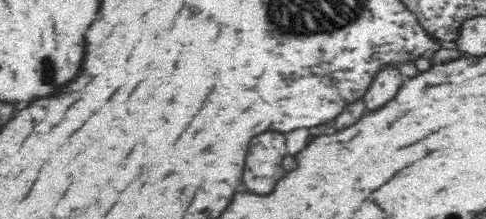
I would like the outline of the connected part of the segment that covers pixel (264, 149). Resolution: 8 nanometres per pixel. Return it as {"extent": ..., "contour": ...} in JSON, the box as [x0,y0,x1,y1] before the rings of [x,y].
{"extent":[243,131,285,195],"contour":[[[271,131],[257,135],[245,159],[243,185],[257,195],[267,195],[269,191],[273,191],[275,183],[283,177],[281,161],[285,155],[285,135]]]}

